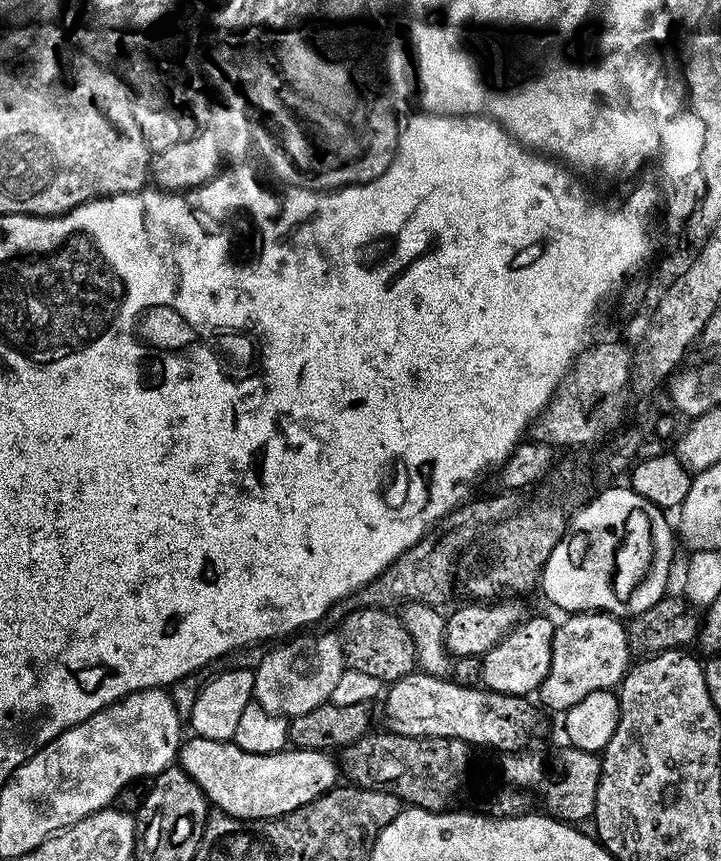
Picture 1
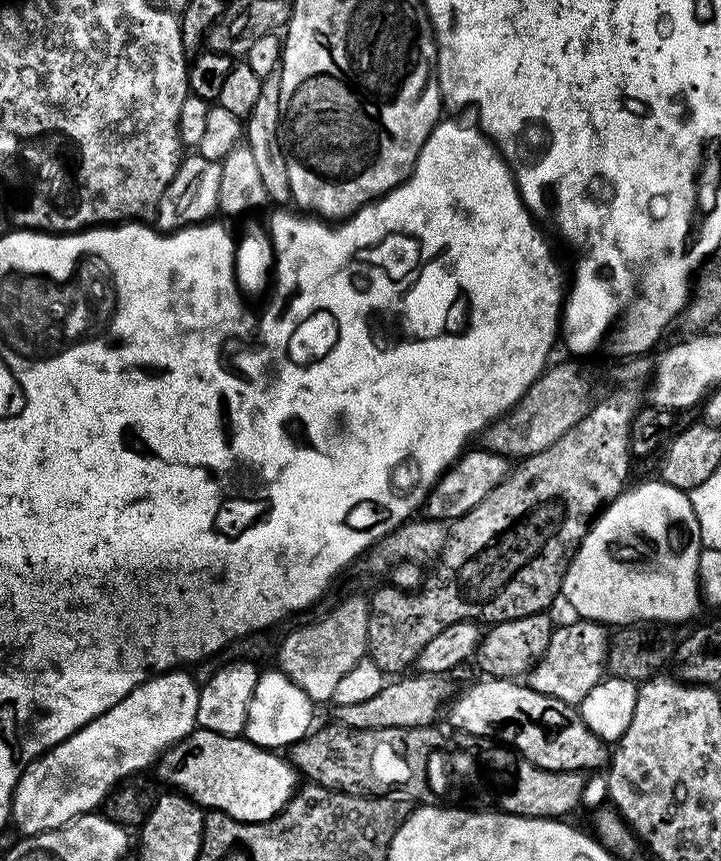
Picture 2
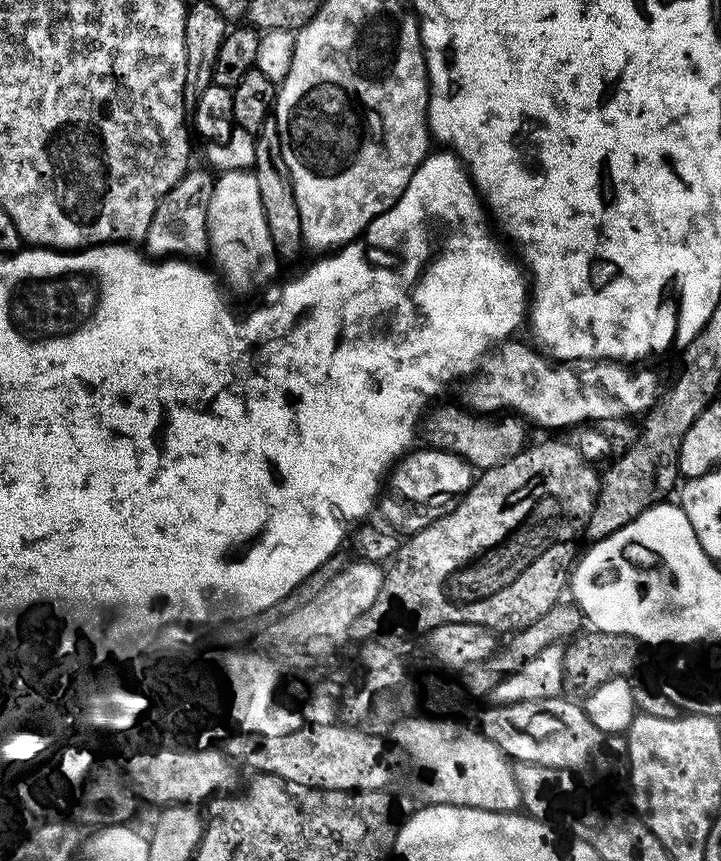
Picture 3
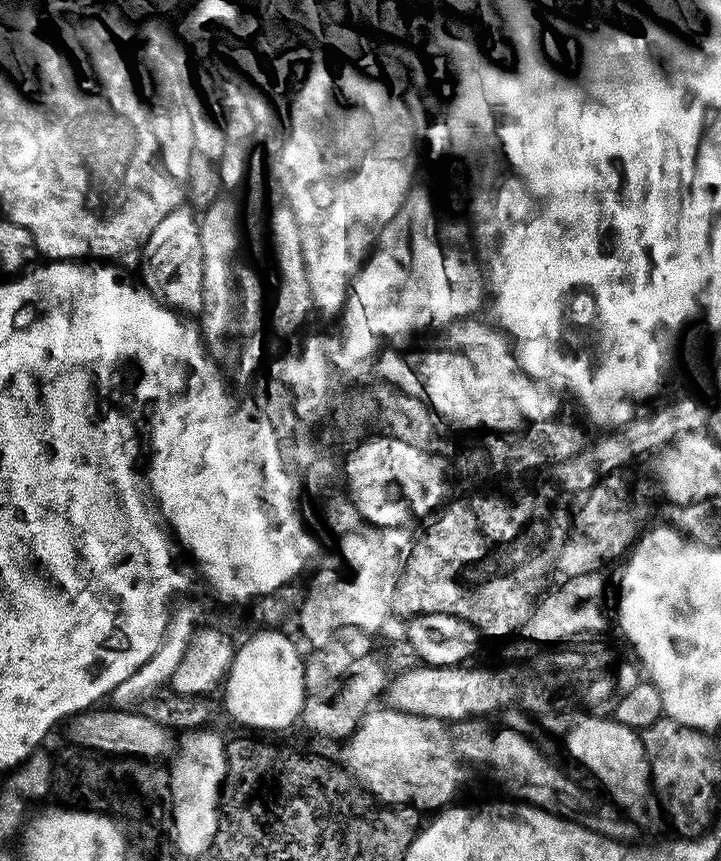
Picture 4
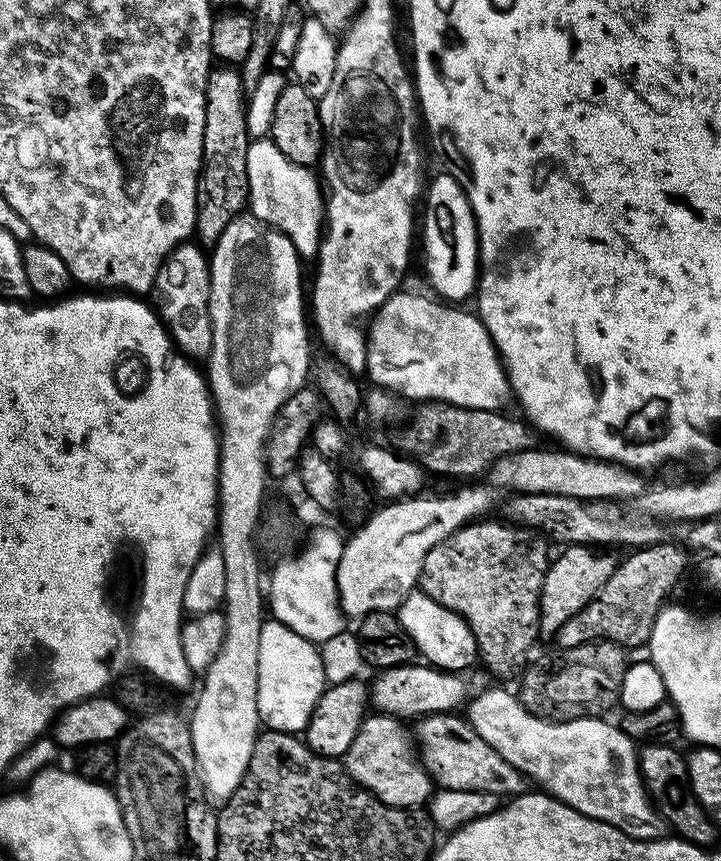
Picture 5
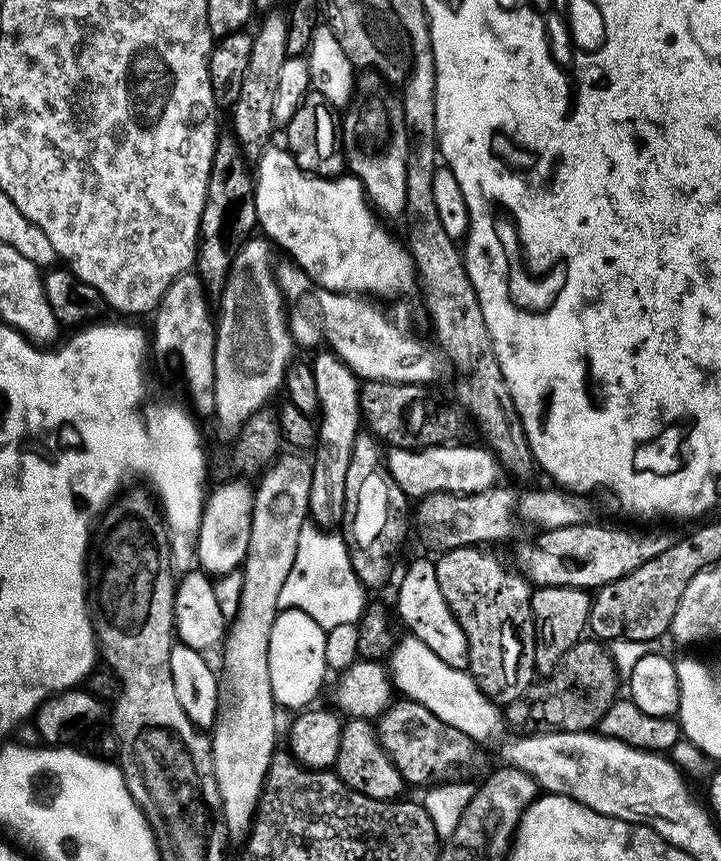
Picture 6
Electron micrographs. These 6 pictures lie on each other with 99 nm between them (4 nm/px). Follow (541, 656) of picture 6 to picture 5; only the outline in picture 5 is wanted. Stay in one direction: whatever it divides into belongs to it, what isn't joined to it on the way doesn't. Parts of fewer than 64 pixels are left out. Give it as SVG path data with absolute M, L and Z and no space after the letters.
M569 544L563 549L560 557L553 559L548 565L546 574L542 578L542 590L540 591L540 636L554 638L574 614L578 614L589 604L594 597L610 582L610 574L614 574L618 563L618 556L612 550L597 550L595 547L587 544Z

